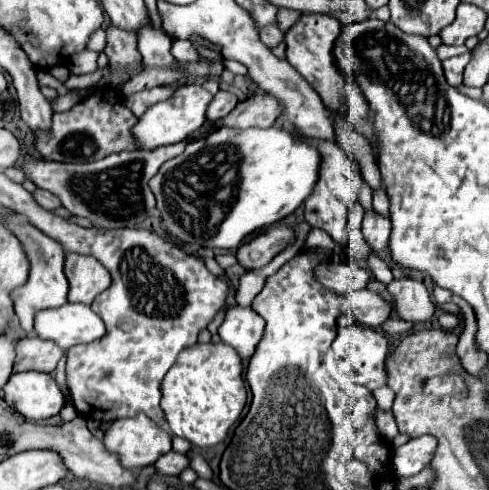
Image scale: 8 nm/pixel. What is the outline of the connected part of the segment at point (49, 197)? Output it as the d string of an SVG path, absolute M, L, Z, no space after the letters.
M36 190L34 192L34 198L36 198L36 202L40 204L40 206L44 206L46 210L58 210L58 208L62 208L62 202L52 194L52 192L48 192L48 190Z

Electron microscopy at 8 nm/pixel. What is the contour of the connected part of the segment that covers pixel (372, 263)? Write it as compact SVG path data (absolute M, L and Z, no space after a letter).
M368 252L366 264L368 264L370 272L376 276L376 280L380 280L380 282L384 282L384 284L390 284L390 282L392 282L392 272L390 272L390 268L386 266L384 260L376 258L374 252Z

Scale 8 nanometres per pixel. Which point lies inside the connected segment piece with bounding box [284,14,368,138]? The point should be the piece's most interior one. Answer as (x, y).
(310, 40)

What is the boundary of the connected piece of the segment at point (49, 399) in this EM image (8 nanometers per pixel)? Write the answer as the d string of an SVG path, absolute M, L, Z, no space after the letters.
M20 372L4 386L4 400L28 420L44 420L56 416L64 406L64 396L50 374Z

